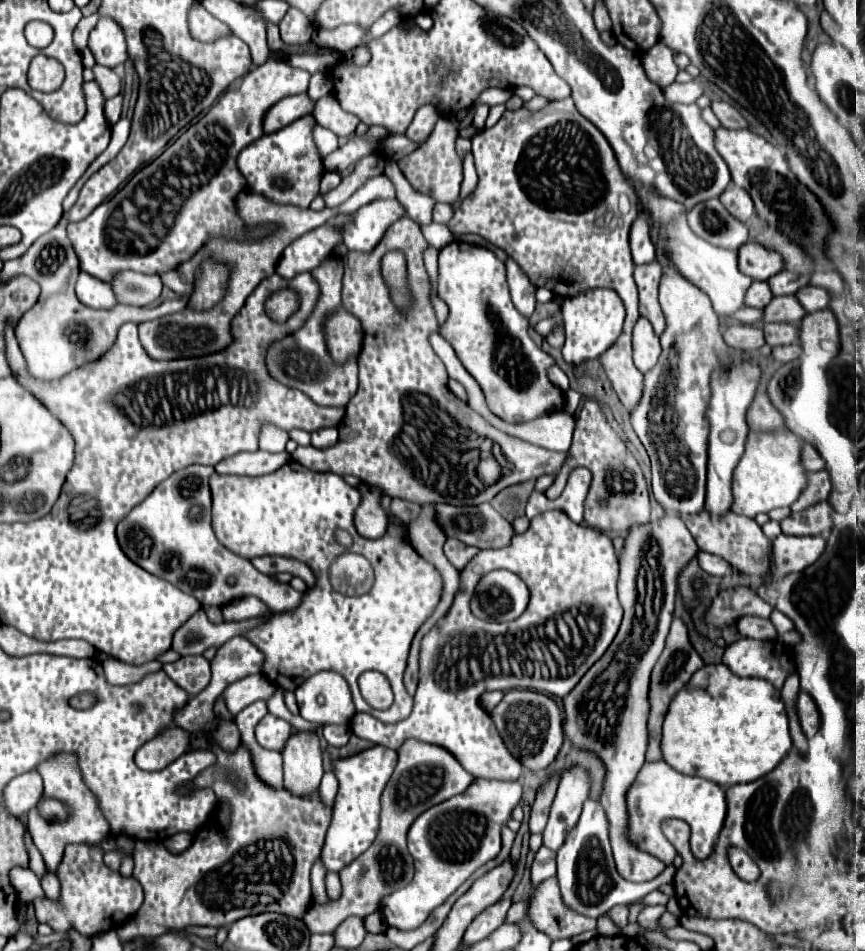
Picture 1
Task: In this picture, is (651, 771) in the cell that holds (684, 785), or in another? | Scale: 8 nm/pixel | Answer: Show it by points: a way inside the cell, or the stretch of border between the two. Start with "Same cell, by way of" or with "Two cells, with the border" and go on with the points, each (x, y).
Same cell, by way of (668, 778)

